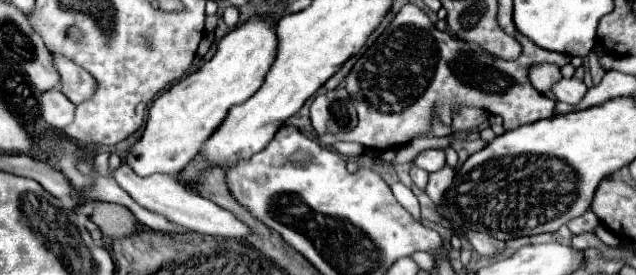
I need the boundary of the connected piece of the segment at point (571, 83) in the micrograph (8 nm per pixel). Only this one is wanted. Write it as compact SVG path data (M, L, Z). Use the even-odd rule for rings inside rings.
M560 78L558 84L554 84L550 88L550 92L556 96L556 100L572 104L572 106L576 106L584 98L586 90L588 90L586 84L576 78Z

